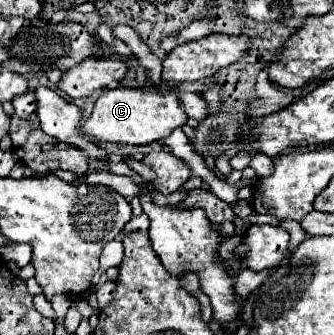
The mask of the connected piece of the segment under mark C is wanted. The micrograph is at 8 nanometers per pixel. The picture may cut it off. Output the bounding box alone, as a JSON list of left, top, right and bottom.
[81,87,187,145]

